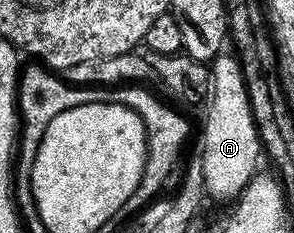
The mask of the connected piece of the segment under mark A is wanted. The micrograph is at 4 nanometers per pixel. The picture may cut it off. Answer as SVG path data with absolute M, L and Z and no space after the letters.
M217 54L210 63L210 102L204 119L204 189L216 199L235 200L252 176L257 174L256 162L262 159L260 139L248 104L244 71L235 54Z

